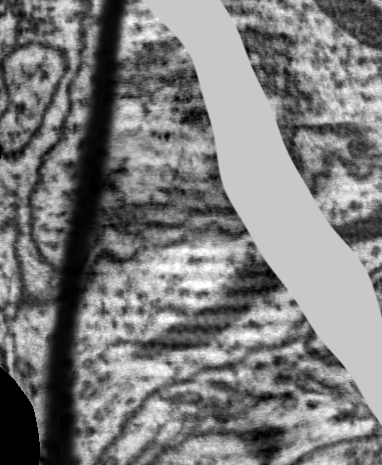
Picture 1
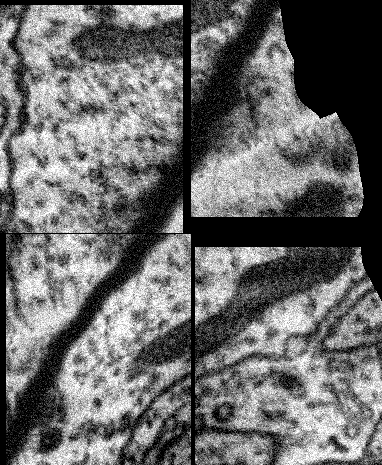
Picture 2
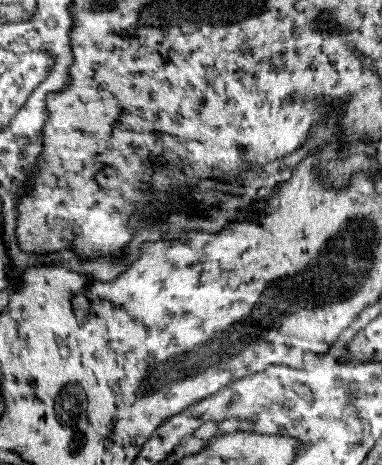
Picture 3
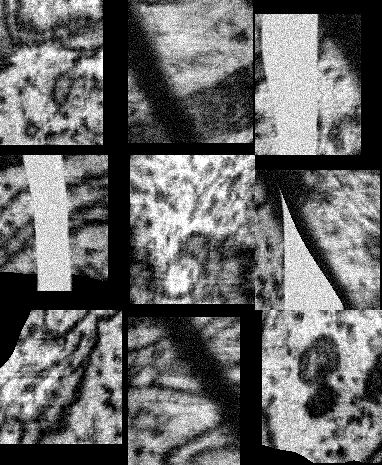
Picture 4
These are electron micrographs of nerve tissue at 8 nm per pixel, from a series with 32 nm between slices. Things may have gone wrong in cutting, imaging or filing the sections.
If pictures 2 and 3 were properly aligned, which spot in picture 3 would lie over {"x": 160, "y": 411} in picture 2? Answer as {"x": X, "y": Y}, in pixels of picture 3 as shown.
{"x": 176, "y": 429}

